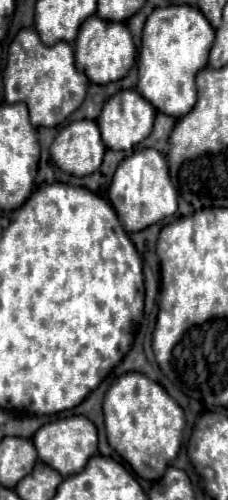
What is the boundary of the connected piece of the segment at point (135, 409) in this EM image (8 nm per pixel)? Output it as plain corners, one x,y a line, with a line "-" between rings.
126,372
108,388
102,408
110,446
140,478
158,480
180,450
184,430
184,410
180,404
148,376
140,372

